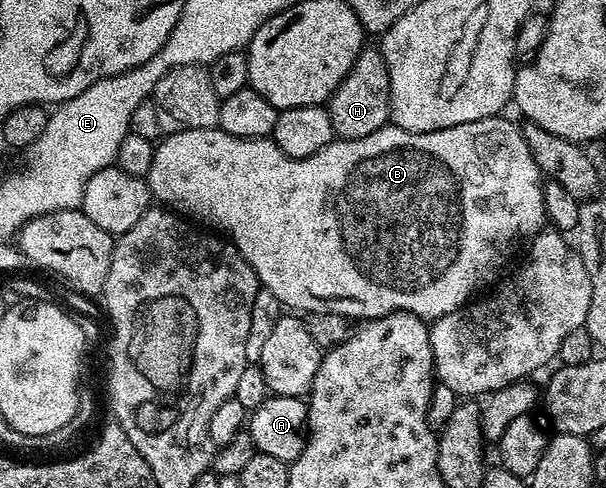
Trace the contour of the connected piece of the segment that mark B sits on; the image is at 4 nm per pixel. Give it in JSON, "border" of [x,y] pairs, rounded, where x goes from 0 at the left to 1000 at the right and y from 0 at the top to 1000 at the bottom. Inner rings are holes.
{"border":[[[828,234],[807,238],[792,250],[766,250],[759,258],[746,258],[744,262],[719,266],[718,270],[675,270],[665,262],[635,258],[620,266],[619,273],[607,275],[606,281],[587,283],[586,289],[553,283],[541,299],[535,299],[535,307],[521,307],[521,316],[515,316],[508,324],[475,324],[469,316],[469,307],[462,307],[462,299],[452,295],[450,285],[417,287],[416,283],[389,283],[363,260],[338,262],[337,266],[297,266],[295,270],[269,277],[266,281],[269,287],[266,289],[262,285],[259,293],[256,293],[251,348],[244,363],[248,400],[262,420],[272,422],[295,439],[305,436],[309,445],[318,447],[322,453],[355,451],[355,455],[368,467],[365,473],[371,477],[380,498],[393,506],[394,520],[416,543],[419,557],[426,564],[427,584],[442,592],[449,602],[455,602],[455,611],[462,621],[487,641],[510,643],[515,639],[540,639],[541,643],[561,643],[584,660],[596,660],[599,656],[619,656],[620,652],[639,648],[649,639],[678,639],[682,648],[691,648],[700,658],[715,660],[733,643],[746,643],[754,631],[764,629],[764,625],[784,605],[784,600],[781,602],[782,588],[785,588],[787,582],[799,580],[800,574],[814,561],[815,547],[820,545],[822,531],[827,529],[828,516],[840,512],[842,492],[855,492],[860,484],[880,488],[886,484],[889,475],[896,473],[898,461],[903,457],[899,398],[896,393],[896,357],[878,324],[878,307],[871,307],[871,291],[865,291],[860,260],[856,260],[853,252],[848,256],[845,248],[833,246],[832,240],[833,236]]]}

